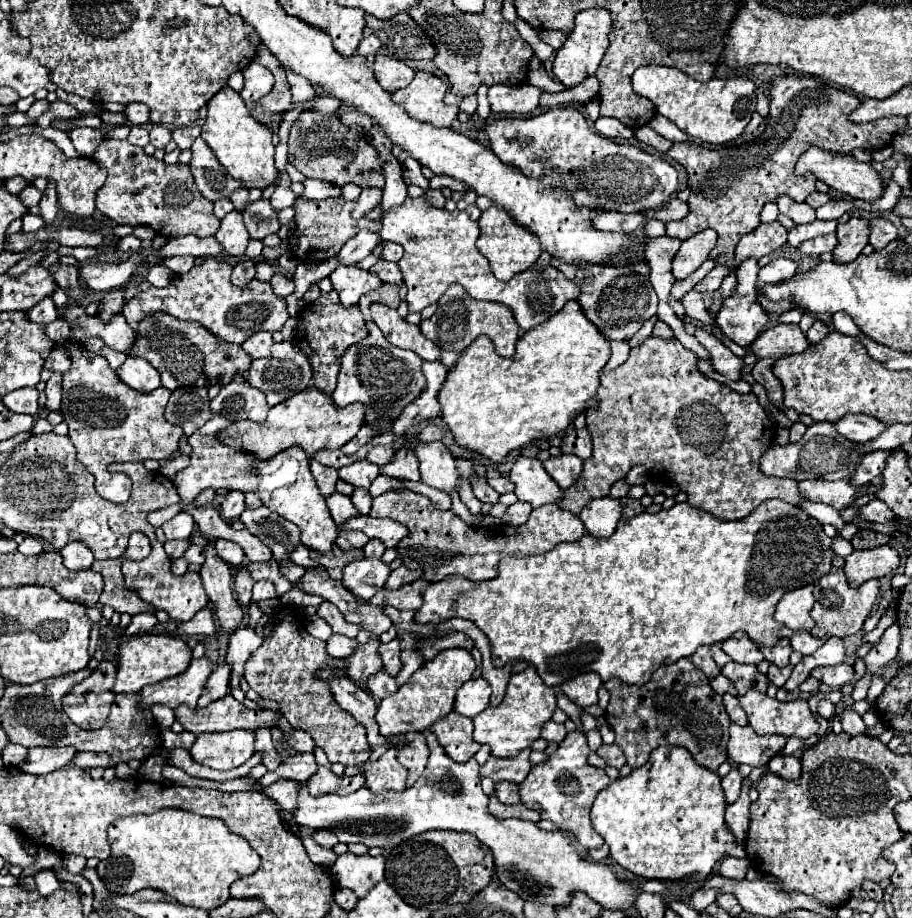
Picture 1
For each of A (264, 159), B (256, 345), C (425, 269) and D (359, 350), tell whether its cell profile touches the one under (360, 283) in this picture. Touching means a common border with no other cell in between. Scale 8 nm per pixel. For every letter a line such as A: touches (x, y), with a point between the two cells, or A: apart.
A: apart
B: apart
C: apart
D: apart

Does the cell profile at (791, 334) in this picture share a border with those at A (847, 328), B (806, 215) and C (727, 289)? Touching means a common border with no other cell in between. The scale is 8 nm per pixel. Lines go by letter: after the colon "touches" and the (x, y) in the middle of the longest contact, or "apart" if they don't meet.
A: apart
B: apart
C: apart

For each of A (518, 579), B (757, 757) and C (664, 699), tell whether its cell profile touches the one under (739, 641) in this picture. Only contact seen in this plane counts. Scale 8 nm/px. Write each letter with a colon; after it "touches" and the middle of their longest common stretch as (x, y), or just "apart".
A: touches (744, 633)
B: apart
C: apart

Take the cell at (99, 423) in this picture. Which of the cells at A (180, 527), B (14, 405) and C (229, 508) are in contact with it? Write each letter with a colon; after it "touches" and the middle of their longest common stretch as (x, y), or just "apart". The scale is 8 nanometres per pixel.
A: apart
B: apart
C: apart

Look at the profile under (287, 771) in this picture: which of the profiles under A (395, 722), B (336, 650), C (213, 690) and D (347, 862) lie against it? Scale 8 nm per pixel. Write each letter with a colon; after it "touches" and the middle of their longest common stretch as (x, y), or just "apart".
A: apart
B: apart
C: apart
D: apart

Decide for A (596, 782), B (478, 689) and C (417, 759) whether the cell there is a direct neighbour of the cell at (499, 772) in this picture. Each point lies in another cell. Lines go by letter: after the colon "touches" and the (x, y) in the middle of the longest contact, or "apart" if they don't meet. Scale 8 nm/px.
A: touches (526, 776)
B: apart
C: apart

